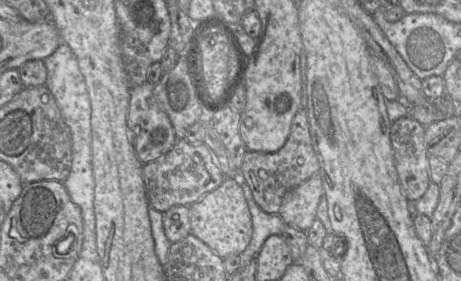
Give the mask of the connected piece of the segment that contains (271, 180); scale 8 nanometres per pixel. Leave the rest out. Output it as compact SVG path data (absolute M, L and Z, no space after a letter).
M307 108L300 109L292 119L290 133L284 146L275 153L247 151L239 170L241 179L249 186L253 199L267 214L278 215L285 194L310 179L320 170L309 132Z

